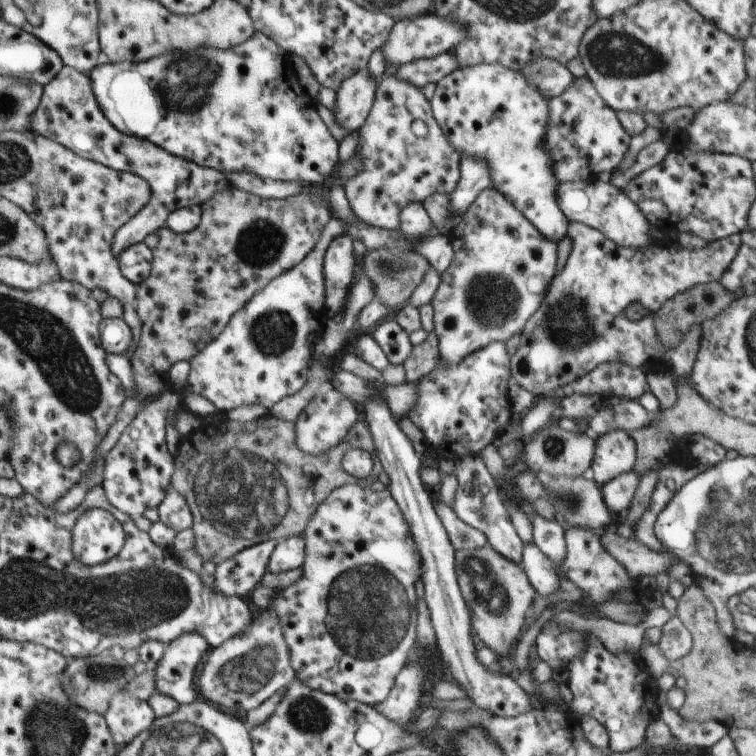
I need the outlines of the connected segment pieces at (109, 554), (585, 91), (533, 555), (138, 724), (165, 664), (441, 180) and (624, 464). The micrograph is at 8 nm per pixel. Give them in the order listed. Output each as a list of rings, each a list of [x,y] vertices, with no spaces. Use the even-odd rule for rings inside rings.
[[[90,509],[78,516],[72,531],[72,558],[96,566],[116,556],[125,543],[122,525],[104,509]]]
[[[587,75],[573,78],[573,83],[557,97],[547,100],[549,120],[546,129],[546,150],[554,158],[554,174],[557,182],[588,181],[597,178],[600,172],[614,172],[620,168],[628,150],[631,136],[624,130],[617,111],[610,108],[598,94]]]
[[[533,542],[525,544],[521,566],[538,594],[551,597],[560,588],[553,562]]]
[[[124,691],[116,693],[104,714],[115,744],[121,749],[142,732],[150,732],[158,722],[148,701],[141,701]]]
[[[184,633],[169,643],[168,650],[155,664],[155,687],[178,704],[192,704],[197,697],[194,674],[202,656],[208,652],[208,641],[200,633]]]
[[[394,75],[384,76],[377,86],[369,115],[358,132],[360,140],[356,155],[363,160],[363,168],[357,175],[348,179],[343,187],[351,210],[366,225],[396,231],[400,226],[400,213],[404,207],[410,203],[423,203],[433,194],[450,196],[454,192],[461,177],[459,164],[462,155],[442,132],[438,121],[434,118],[430,101],[424,97],[418,87],[412,86]],[[416,120],[426,124],[428,138],[420,138],[414,134],[412,126]]]
[[[625,430],[594,436],[595,451],[589,475],[601,487],[619,474],[630,472],[637,462],[637,443]]]

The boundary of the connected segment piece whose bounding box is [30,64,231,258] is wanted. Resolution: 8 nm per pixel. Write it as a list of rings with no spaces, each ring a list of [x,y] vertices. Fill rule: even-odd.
[[[65,64],[60,69],[60,72],[51,81],[48,81],[48,84],[43,86],[40,104],[30,117],[30,126],[32,131],[62,143],[66,148],[73,150],[84,158],[102,163],[104,166],[116,169],[117,171],[134,173],[149,182],[151,188],[150,202],[134,218],[130,219],[125,225],[122,225],[114,235],[112,254],[116,258],[130,245],[141,243],[148,234],[154,233],[156,230],[166,226],[168,215],[174,209],[204,204],[216,193],[228,189],[231,184],[227,173],[210,167],[200,166],[187,158],[174,156],[146,139],[120,132],[100,110],[93,93],[93,86],[89,75]]]

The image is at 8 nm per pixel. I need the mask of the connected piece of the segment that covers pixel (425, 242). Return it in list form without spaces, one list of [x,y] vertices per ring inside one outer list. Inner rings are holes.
[[[438,232],[418,239],[415,242],[415,251],[426,258],[439,274],[442,274],[450,266],[455,255],[450,236],[441,235]]]

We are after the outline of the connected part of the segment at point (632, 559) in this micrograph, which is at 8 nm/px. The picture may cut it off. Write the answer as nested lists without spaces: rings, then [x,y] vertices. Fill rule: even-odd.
[[[614,527],[601,532],[602,546],[629,572],[632,579],[645,576],[666,574],[667,568],[678,561],[671,552],[663,554],[641,545],[637,539],[629,539],[618,535]]]

